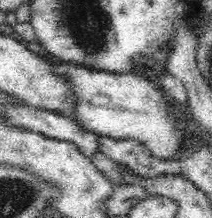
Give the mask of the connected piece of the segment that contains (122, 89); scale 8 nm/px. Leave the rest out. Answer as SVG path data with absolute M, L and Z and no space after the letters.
M57 61L53 69L68 78L76 94L76 120L80 128L102 137L133 139L142 142L154 157L174 158L183 149L184 125L167 115L167 100L155 76L110 73L106 70L89 70L83 66L65 65Z

